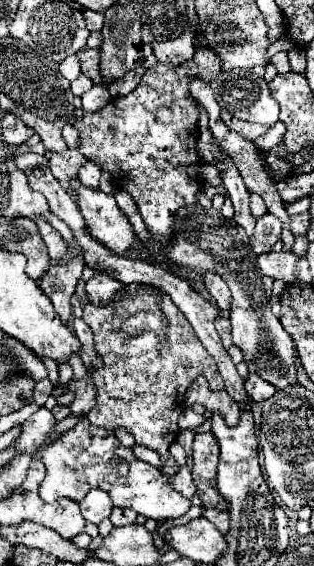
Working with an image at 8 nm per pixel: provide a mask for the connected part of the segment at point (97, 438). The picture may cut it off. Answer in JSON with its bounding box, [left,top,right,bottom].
[38,417,192,521]

